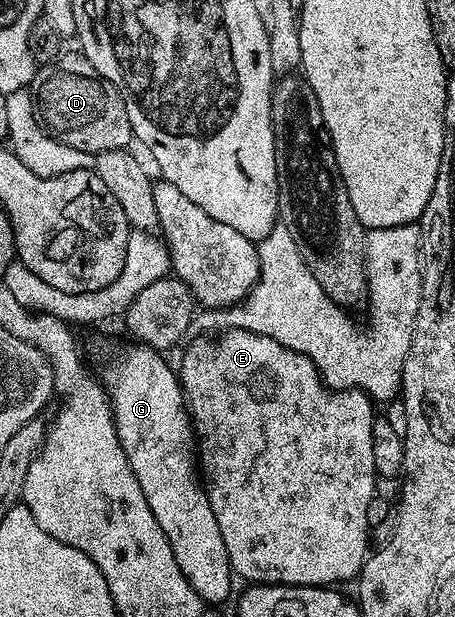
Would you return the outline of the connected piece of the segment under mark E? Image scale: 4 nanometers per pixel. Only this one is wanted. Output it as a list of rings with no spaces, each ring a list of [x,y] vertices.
[[[226,328],[224,331],[218,332],[214,337],[217,337],[214,341],[193,341],[186,347],[185,354],[181,357],[181,369],[179,365],[179,380],[181,390],[185,393],[185,400],[195,434],[195,449],[199,454],[199,473],[203,478],[205,494],[209,496],[211,511],[215,511],[215,523],[219,523],[219,535],[223,535],[223,543],[227,543],[229,568],[233,570],[234,574],[240,580],[242,577],[245,583],[256,583],[258,585],[316,585],[318,587],[337,587],[340,586],[340,581],[350,580],[349,582],[352,582],[360,574],[362,567],[365,565],[366,556],[371,549],[371,526],[367,523],[367,503],[371,503],[371,499],[378,492],[377,482],[379,482],[379,476],[375,469],[374,452],[372,450],[372,425],[375,418],[375,411],[373,411],[373,408],[375,408],[374,402],[368,393],[363,393],[360,389],[338,389],[336,391],[330,389],[321,380],[321,372],[315,367],[315,363],[311,359],[307,359],[307,355],[283,347],[283,343],[275,343],[275,339],[271,339],[267,335],[259,335],[246,329]]]

